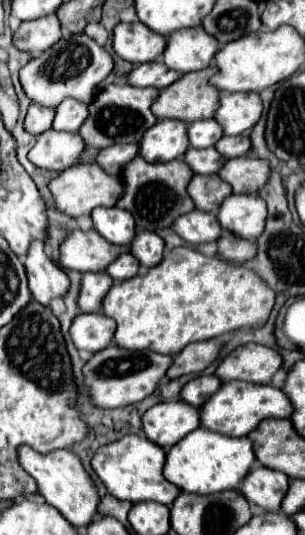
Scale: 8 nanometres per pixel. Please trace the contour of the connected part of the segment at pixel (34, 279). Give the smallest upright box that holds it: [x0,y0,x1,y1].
[22,242,70,306]

